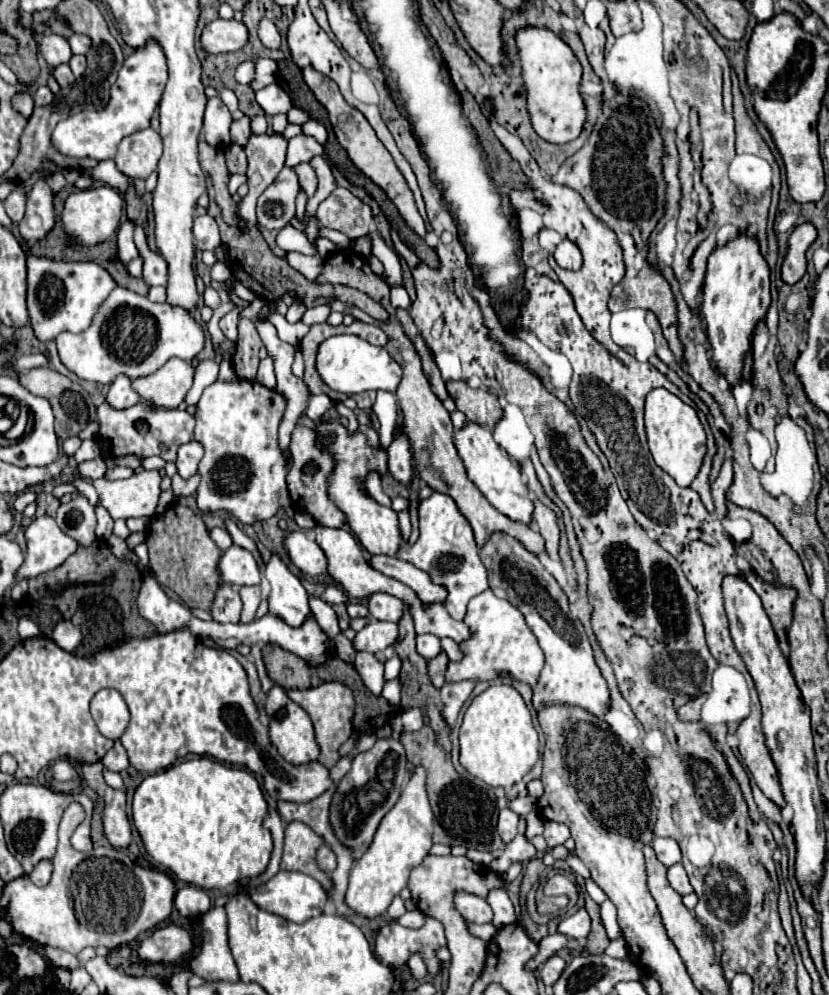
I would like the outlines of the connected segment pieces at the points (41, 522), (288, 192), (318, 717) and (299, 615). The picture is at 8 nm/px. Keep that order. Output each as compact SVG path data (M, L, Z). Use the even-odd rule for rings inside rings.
M52 516L34 518L26 528L26 542L28 552L22 568L18 570L18 580L54 570L78 550L76 540L64 534Z
M284 168L258 198L258 226L284 228L294 216L294 200L298 188L300 186L294 170Z
M324 682L316 688L308 688L308 690L288 690L288 696L300 704L308 716L312 718L314 722L314 730L316 730L316 740L318 740L318 746L320 746L320 762L328 768L332 768L340 754L338 754L338 748L342 742L346 742L352 734L352 718L354 718L354 694L352 690L342 684L342 682Z
M272 552L268 564L264 566L264 576L270 582L270 612L290 626L300 626L310 614L310 608L308 594L298 576L290 572L276 552Z

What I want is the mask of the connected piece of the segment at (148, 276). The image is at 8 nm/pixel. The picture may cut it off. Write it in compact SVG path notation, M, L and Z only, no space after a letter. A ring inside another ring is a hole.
M134 220L134 224L136 224L136 248L140 252L140 258L144 260L144 282L148 286L168 286L168 264L164 264L164 256L148 248L142 224L138 220Z

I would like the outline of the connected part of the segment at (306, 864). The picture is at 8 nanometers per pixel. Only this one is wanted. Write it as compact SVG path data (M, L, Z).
M290 822L286 828L286 836L284 836L284 856L282 856L282 870L296 870L296 872L304 872L312 878L316 878L326 892L332 892L334 882L330 878L330 874L326 874L316 860L316 852L318 848L324 844L322 836L316 836L316 832L312 832L312 828L308 828L308 824L304 822Z

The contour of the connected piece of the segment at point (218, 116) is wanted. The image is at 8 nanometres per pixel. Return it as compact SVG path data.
M210 98L204 112L204 140L212 146L224 148L230 140L230 126L232 126L232 114L228 106L218 98Z

